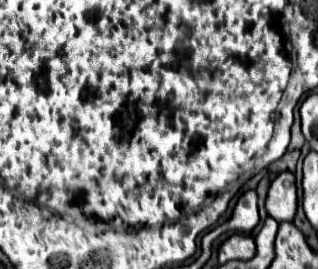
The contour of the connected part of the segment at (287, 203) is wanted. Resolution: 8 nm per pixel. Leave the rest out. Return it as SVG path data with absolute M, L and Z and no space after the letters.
M292 172L278 174L268 190L266 210L276 222L290 222L296 214L296 184Z

